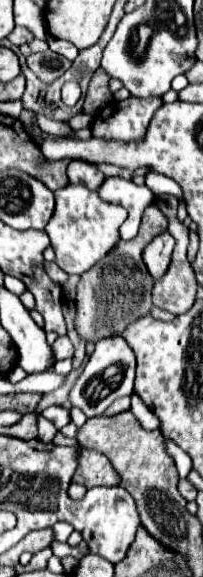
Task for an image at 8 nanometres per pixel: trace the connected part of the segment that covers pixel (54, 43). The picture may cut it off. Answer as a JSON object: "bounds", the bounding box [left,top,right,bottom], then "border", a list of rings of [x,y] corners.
{"bounds":[48,37,78,61],"border":[[[50,37],[50,39],[48,39],[48,45],[50,45],[50,49],[52,49],[54,53],[66,57],[68,61],[74,61],[76,55],[78,55],[78,49],[76,49],[72,43],[68,43],[68,41],[58,41],[58,39],[52,39],[52,37]]]}

